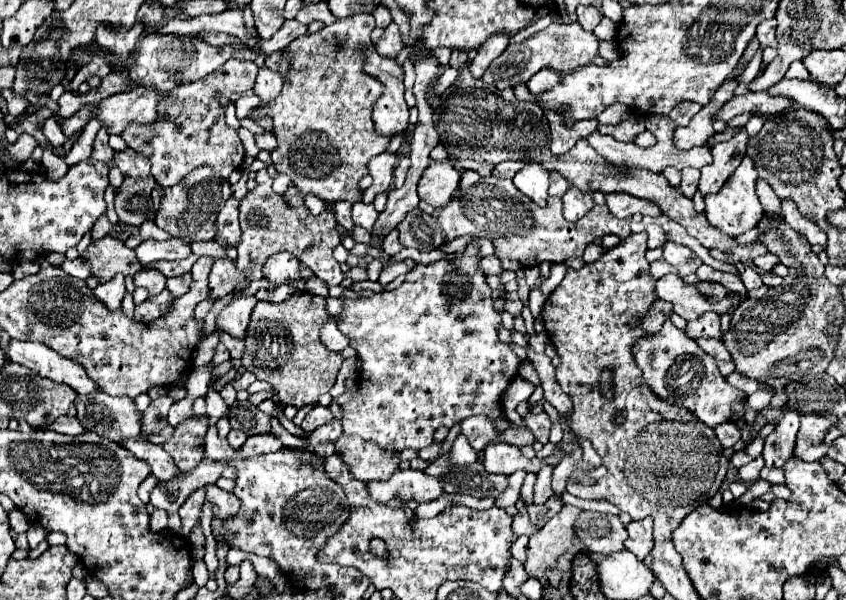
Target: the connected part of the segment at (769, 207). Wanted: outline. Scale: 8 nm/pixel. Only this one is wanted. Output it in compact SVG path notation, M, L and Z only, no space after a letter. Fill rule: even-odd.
M756 179L756 193L758 193L758 199L760 199L764 211L768 211L768 213L774 213L774 211L778 213L778 211L780 211L780 199L778 199L778 195L770 189L770 185L768 185L766 181Z

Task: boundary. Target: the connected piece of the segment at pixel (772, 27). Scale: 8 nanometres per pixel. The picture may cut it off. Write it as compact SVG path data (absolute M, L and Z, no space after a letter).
M774 19L762 21L758 25L758 29L756 29L756 37L758 37L762 47L778 47L778 41L776 41L776 21Z

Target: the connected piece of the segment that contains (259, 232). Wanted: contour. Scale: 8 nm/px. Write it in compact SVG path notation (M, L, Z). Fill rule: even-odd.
M266 169L256 173L256 188L249 191L240 201L240 227L242 227L242 241L238 245L238 259L236 269L244 271L246 277L262 279L262 265L266 259L278 251L294 253L304 265L308 265L318 279L328 285L340 285L344 281L344 273L340 271L338 261L334 259L332 251L340 243L340 231L336 229L336 217L332 211L324 211L322 215L314 217L306 207L290 207L284 198L272 189L273 179Z

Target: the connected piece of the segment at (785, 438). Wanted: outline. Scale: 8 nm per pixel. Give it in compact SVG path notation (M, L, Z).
M784 409L782 421L778 421L776 429L766 437L762 457L766 467L782 467L788 457L794 455L794 441L800 429L802 413L798 409Z

